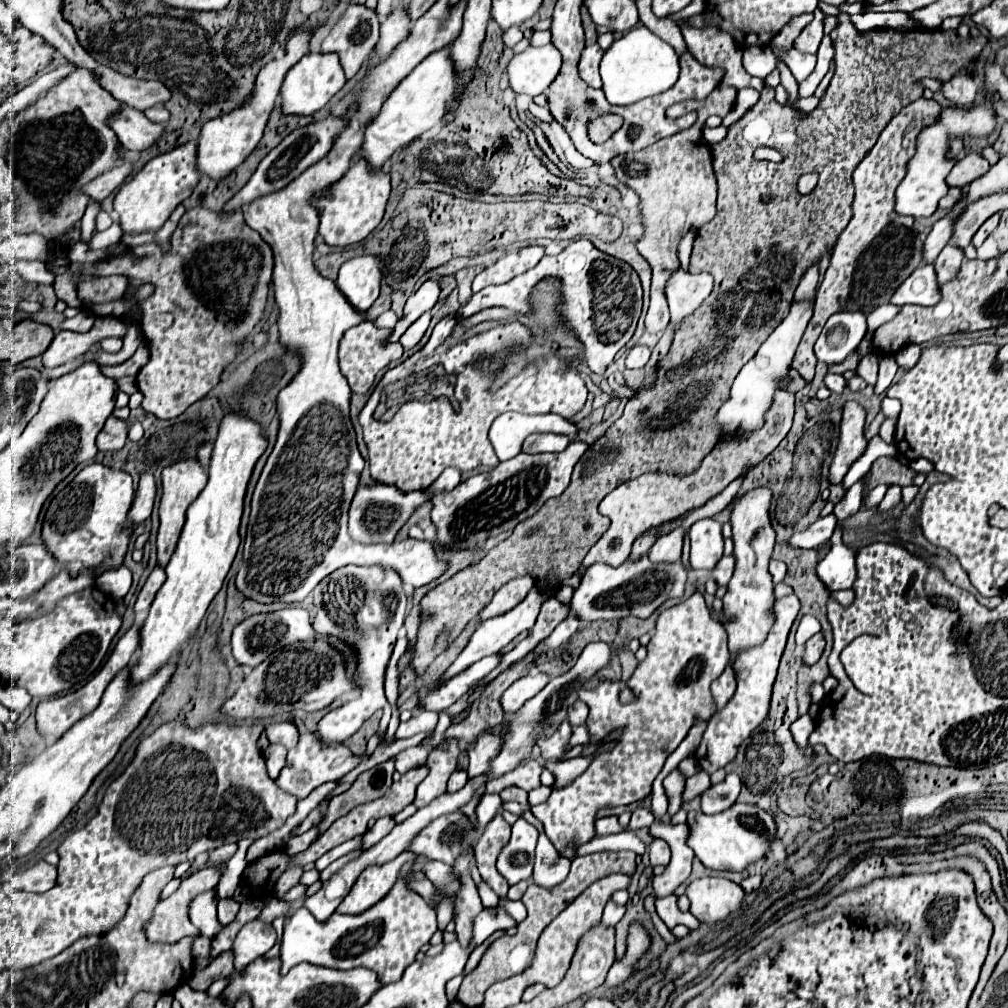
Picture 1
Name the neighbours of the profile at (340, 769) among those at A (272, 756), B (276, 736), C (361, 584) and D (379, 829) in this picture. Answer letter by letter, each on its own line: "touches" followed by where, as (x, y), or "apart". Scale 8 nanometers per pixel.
A: touches (283, 766)
B: touches (297, 731)
C: touches (325, 744)
D: apart

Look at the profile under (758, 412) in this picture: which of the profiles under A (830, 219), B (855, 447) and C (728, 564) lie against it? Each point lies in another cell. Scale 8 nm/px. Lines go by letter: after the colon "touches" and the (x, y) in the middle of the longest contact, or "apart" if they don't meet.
A: touches (740, 369)
B: apart
C: apart

